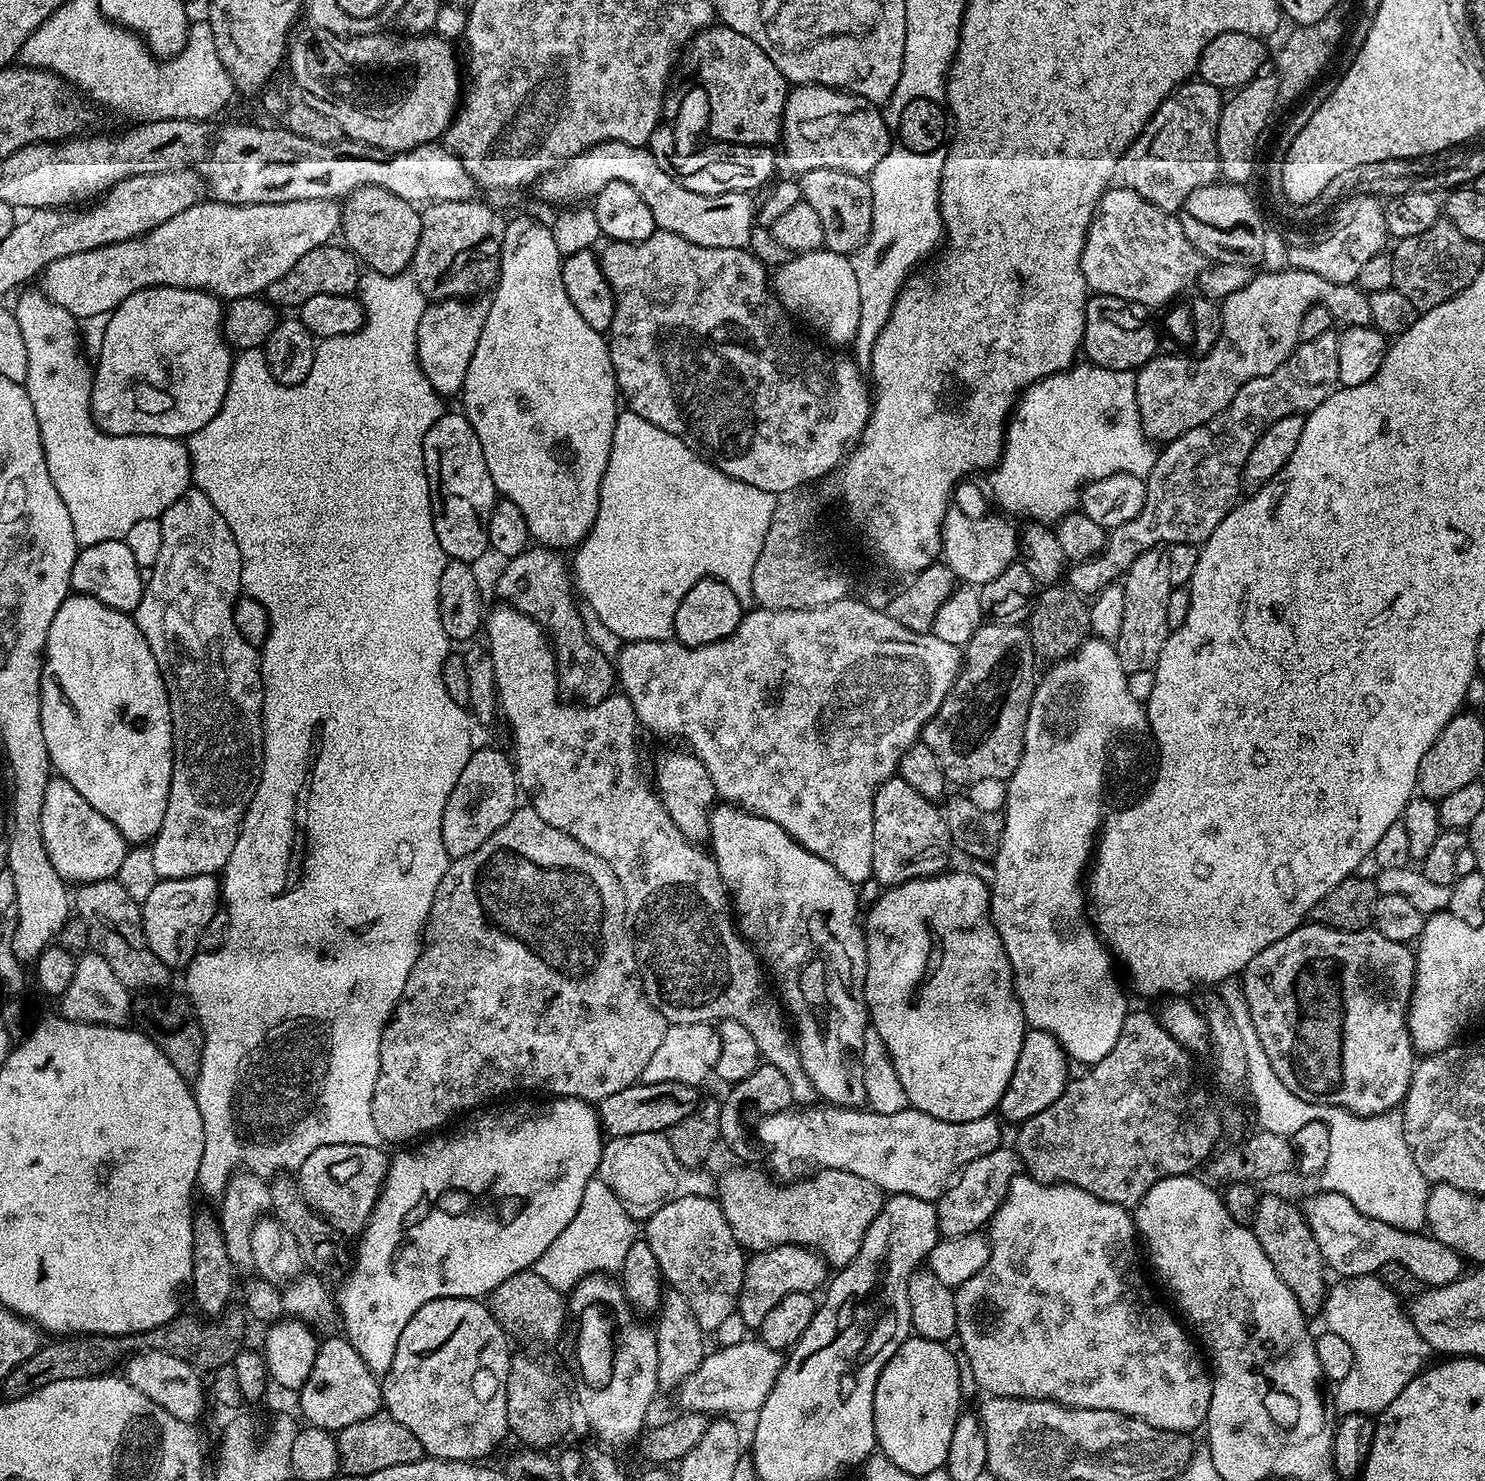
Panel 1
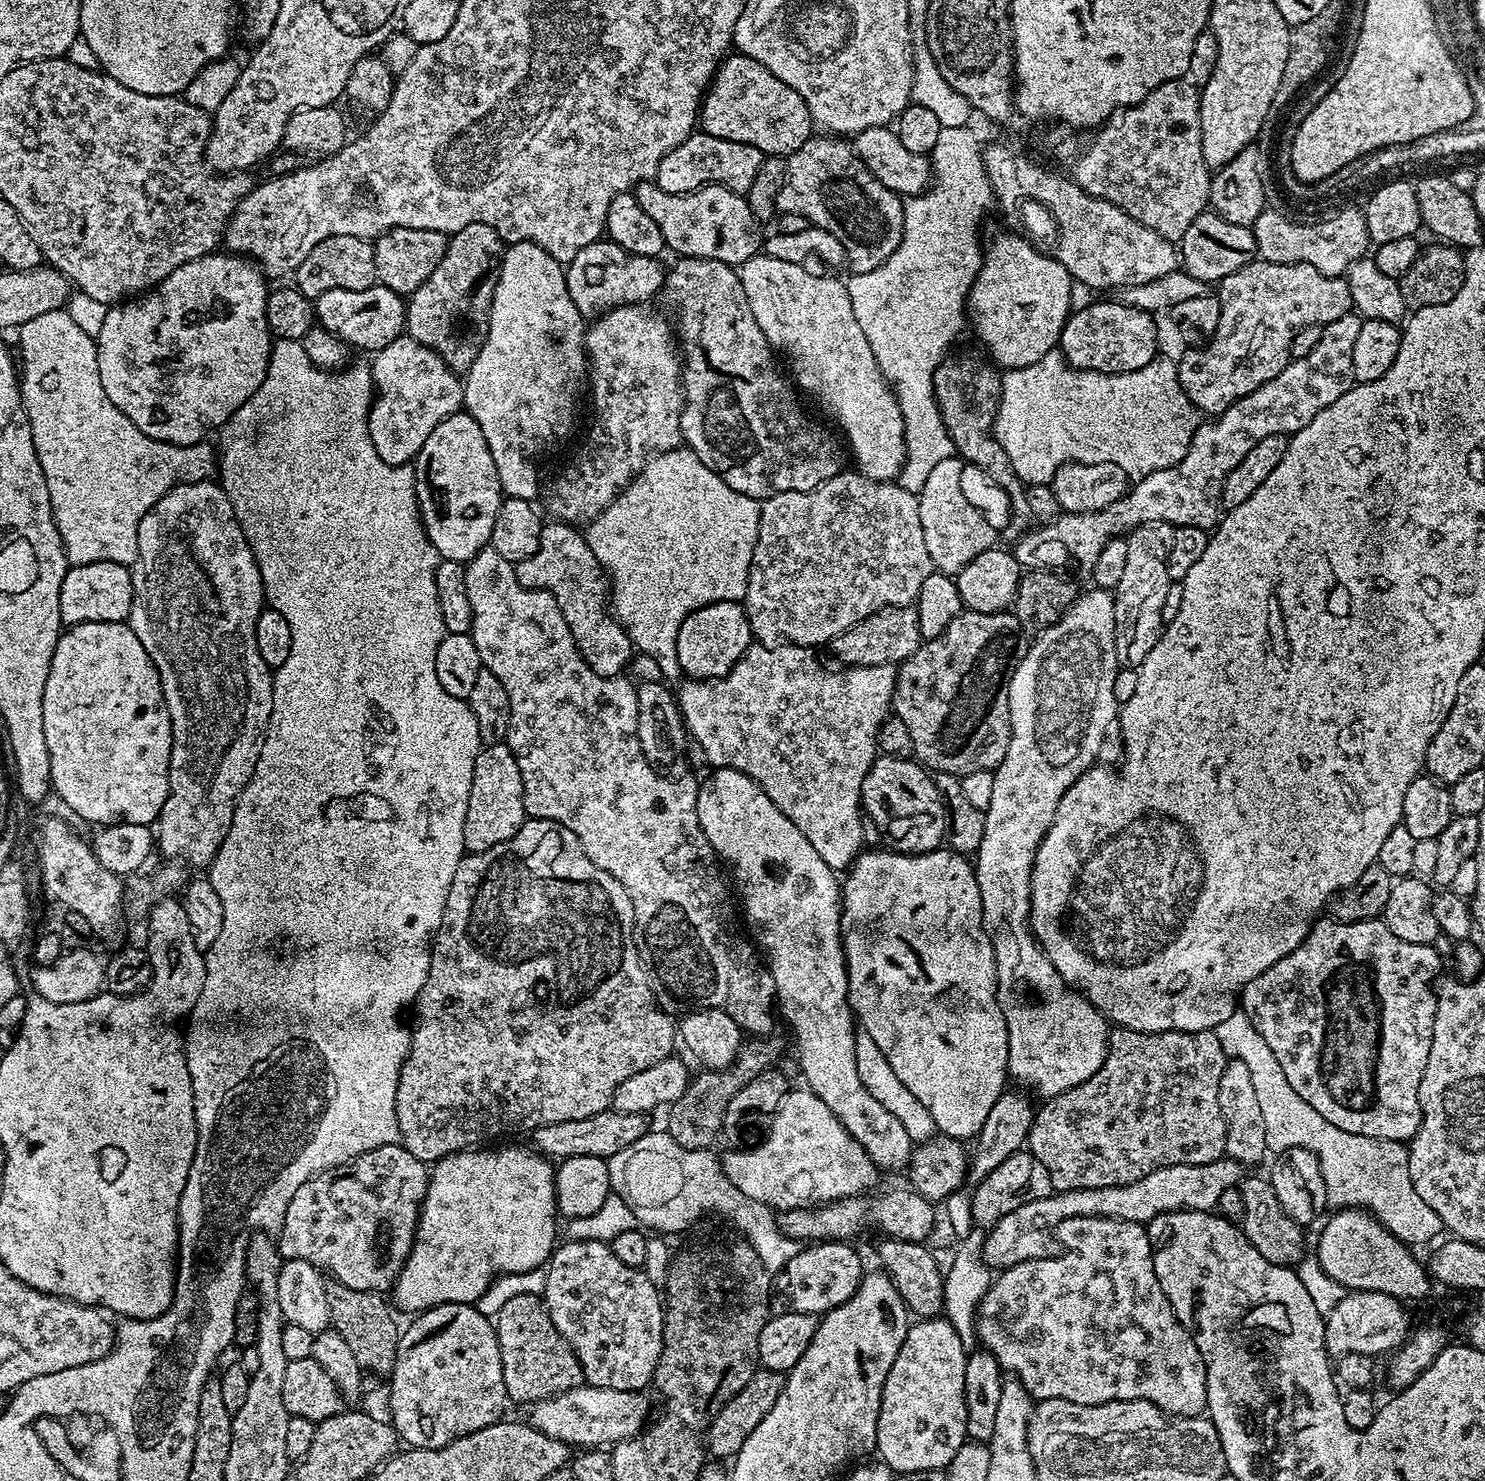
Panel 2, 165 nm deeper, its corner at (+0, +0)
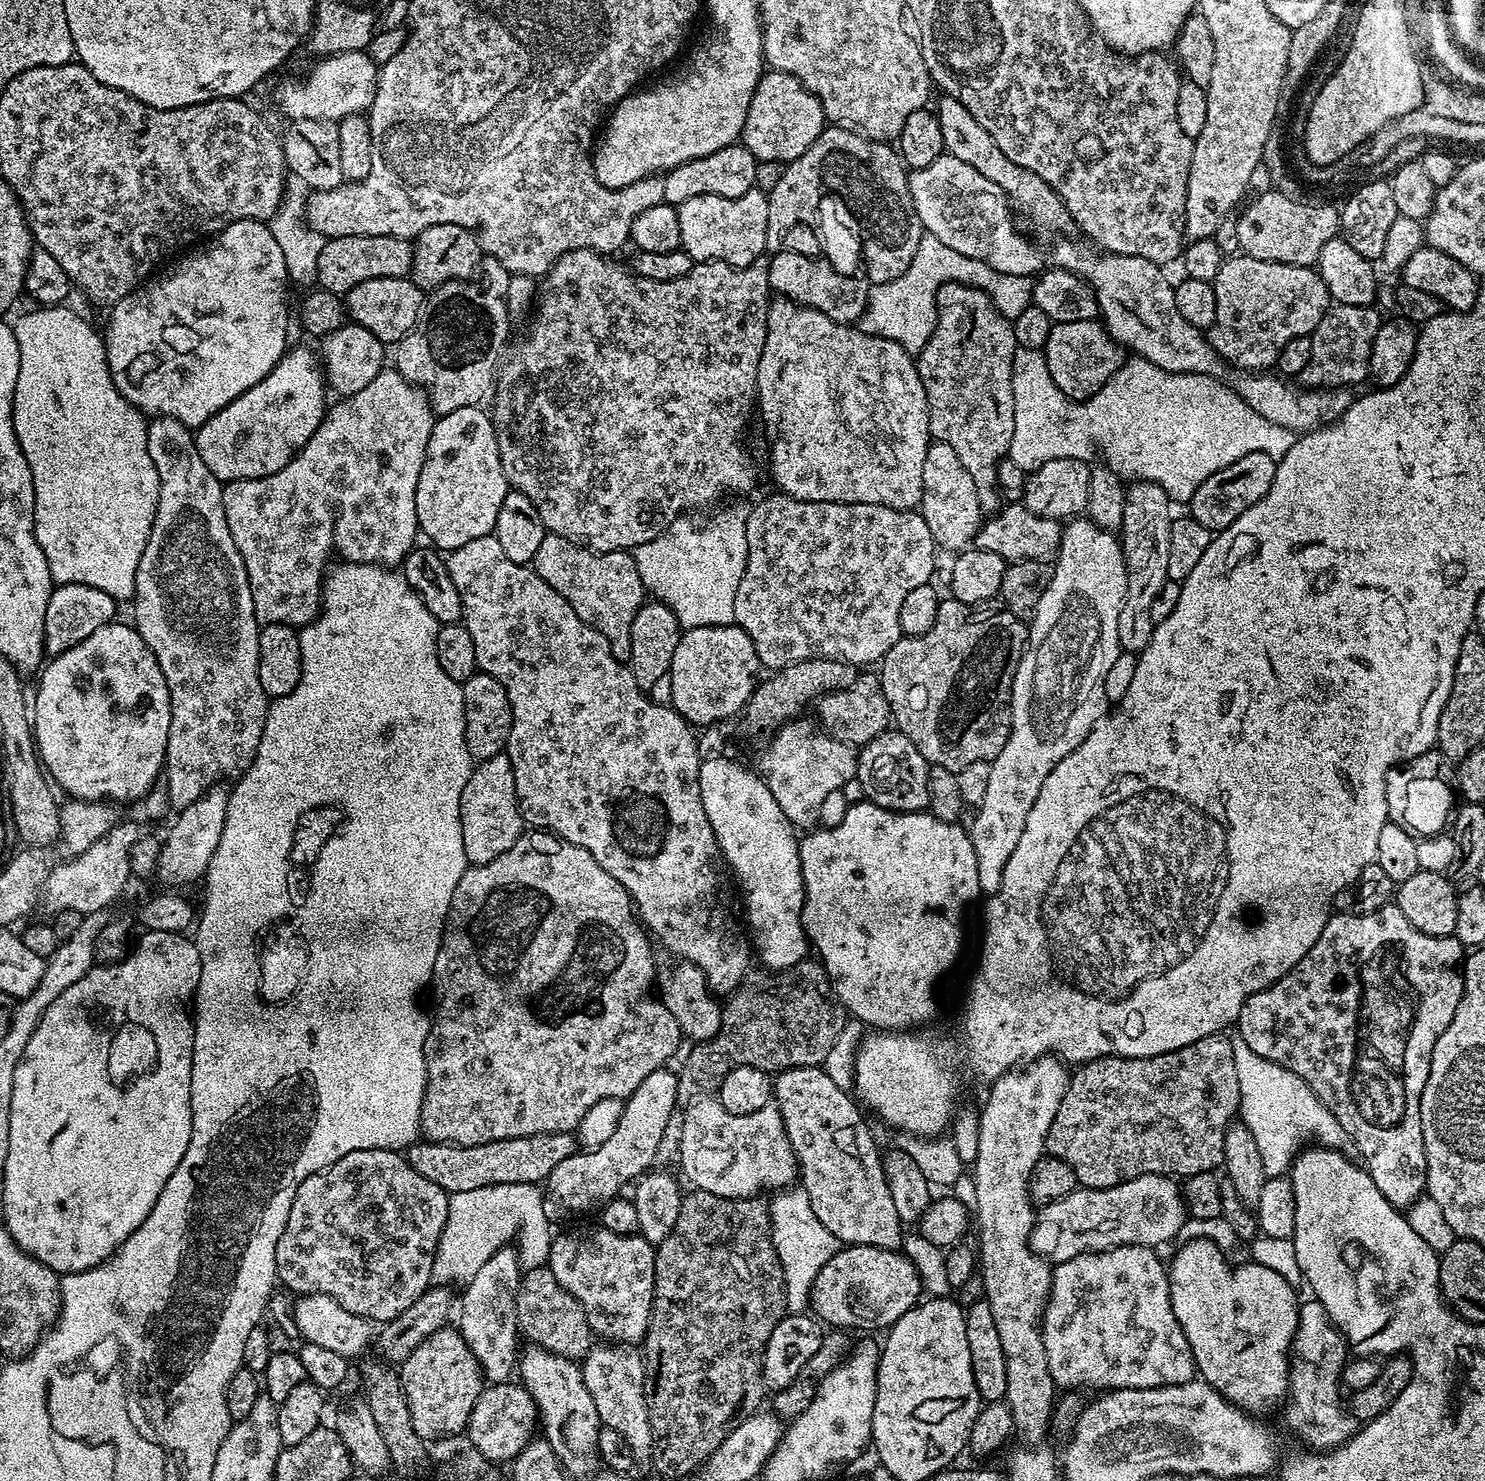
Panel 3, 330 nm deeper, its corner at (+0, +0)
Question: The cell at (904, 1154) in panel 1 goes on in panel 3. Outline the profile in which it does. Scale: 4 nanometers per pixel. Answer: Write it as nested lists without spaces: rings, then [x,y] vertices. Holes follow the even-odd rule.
[[[709,1098],[691,1105],[687,1112],[688,1117],[680,1128],[680,1166],[693,1189],[718,1194],[722,1198],[742,1200],[759,1197],[764,1194],[760,1192],[768,1192],[771,1188],[787,1189],[797,1179],[796,1151],[792,1149],[786,1121],[779,1107],[754,1110],[754,1114],[730,1114],[730,1110],[723,1108],[719,1099]]]

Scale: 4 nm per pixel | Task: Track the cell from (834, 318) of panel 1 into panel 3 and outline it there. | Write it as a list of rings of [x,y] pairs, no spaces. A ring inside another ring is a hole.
[[[777,295],[768,306],[768,333],[756,375],[756,396],[758,412],[760,408],[765,422],[777,432],[777,436],[772,440],[772,472],[777,486],[780,487],[777,489],[783,495],[793,496],[795,500],[812,502],[881,504],[901,510],[919,509],[924,489],[922,470],[926,466],[926,454],[930,443],[927,396],[913,353],[906,351],[898,342],[881,336],[872,336],[868,331],[856,326],[840,324],[837,320],[831,320],[825,312],[819,312],[817,308],[810,308],[807,304]]]

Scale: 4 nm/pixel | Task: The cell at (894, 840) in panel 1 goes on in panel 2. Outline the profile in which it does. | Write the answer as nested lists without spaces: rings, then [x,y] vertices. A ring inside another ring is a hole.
[[[877,755],[862,782],[860,803],[865,817],[888,839],[891,851],[905,856],[937,851],[948,834],[946,806],[938,794],[933,773],[923,764],[903,756]]]

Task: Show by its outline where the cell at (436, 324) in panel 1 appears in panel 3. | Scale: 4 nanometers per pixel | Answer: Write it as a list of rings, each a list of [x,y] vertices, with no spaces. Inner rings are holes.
[[[385,370],[376,375],[370,386],[362,386],[358,394],[345,396],[339,402],[327,409],[324,420],[314,430],[310,442],[293,456],[282,470],[273,476],[263,476],[253,480],[229,480],[222,487],[222,506],[226,510],[226,522],[230,526],[230,534],[234,534],[234,546],[242,554],[242,562],[246,566],[246,574],[250,582],[250,594],[254,600],[254,614],[261,625],[291,624],[303,626],[312,623],[320,615],[320,598],[322,581],[329,567],[328,555],[332,547],[341,552],[345,561],[353,564],[378,564],[381,566],[396,566],[412,551],[418,540],[416,527],[416,491],[418,490],[418,474],[422,474],[422,462],[426,458],[426,446],[430,442],[434,413],[428,402],[428,393],[423,388],[410,383],[400,371]]]

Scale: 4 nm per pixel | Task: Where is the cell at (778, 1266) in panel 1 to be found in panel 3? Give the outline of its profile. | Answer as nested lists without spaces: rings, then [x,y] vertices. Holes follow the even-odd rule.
[[[854,1244],[841,1247],[818,1270],[818,1278],[812,1283],[810,1308],[825,1325],[832,1324],[828,1326],[836,1330],[864,1328],[867,1324],[887,1330],[902,1314],[916,1307],[921,1296],[918,1270],[903,1251]]]

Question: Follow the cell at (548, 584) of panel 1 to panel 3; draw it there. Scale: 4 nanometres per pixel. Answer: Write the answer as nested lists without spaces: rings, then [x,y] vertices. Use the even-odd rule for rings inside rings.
[[[548,532],[538,546],[538,554],[534,554],[531,568],[570,606],[574,606],[574,614],[582,618],[598,634],[610,642],[612,656],[621,662],[631,658],[631,626],[635,615],[646,603],[644,583],[638,574],[636,557],[631,551],[592,552],[589,548],[579,548],[574,542],[562,538],[558,534]]]

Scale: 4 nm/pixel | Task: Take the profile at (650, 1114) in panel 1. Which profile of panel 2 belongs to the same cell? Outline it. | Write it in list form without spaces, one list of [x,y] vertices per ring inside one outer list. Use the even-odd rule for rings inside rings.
[[[615,1110],[599,1112],[590,1118],[578,1118],[574,1122],[554,1122],[544,1124],[531,1133],[531,1143],[541,1156],[561,1162],[582,1155],[607,1158],[618,1154],[618,1150],[626,1150],[630,1142],[638,1142],[650,1131],[649,1117],[645,1113],[622,1113]]]

